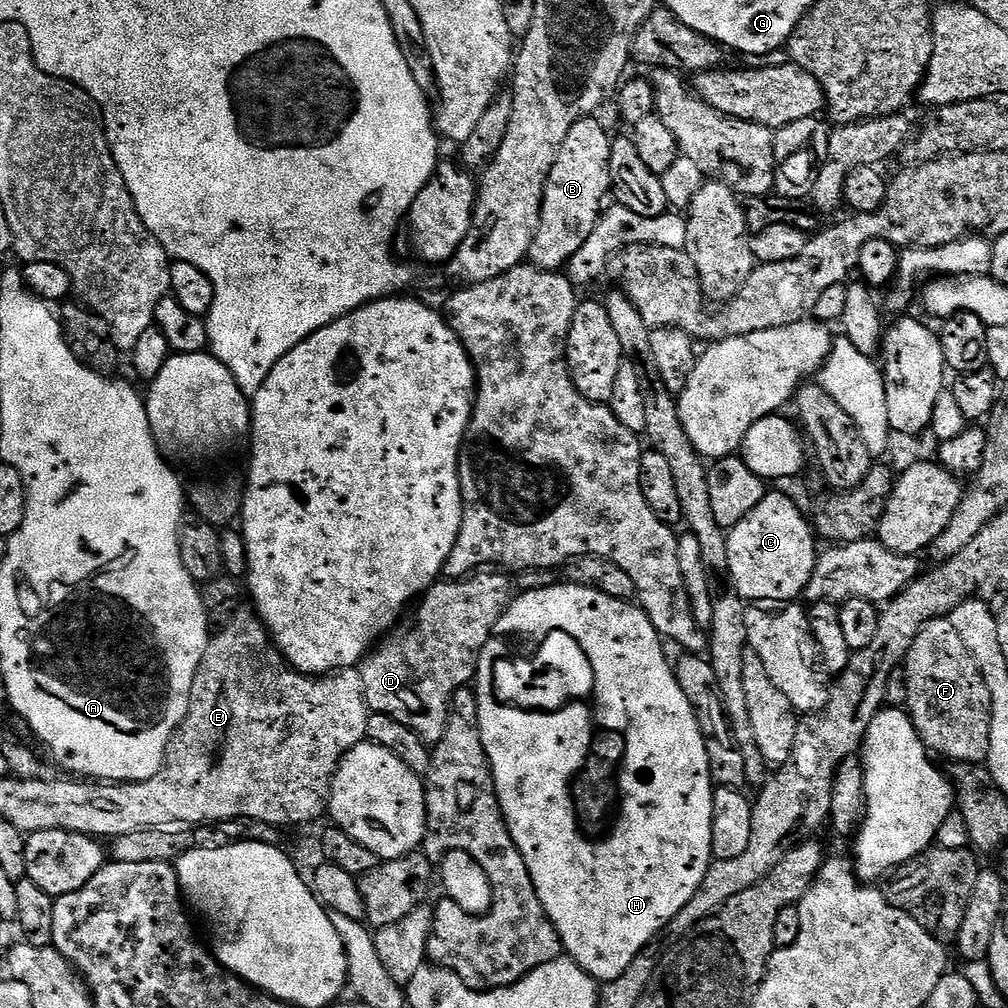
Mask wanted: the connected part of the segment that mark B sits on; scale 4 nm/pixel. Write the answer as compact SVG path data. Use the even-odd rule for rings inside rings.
M585 118L570 126L570 134L566 134L566 142L562 142L558 150L558 158L550 170L542 198L540 221L530 253L531 263L535 267L563 269L590 238L605 207L604 195L607 197L611 189L612 142L613 137L608 136L607 130L596 118Z

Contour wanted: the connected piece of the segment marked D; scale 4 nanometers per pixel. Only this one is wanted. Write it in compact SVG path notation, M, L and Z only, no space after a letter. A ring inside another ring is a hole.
M480 570L462 580L445 579L437 582L419 597L415 605L416 613L397 623L383 637L379 647L365 656L359 665L364 697L373 713L386 714L402 722L402 726L410 726L410 730L414 730L414 734L421 736L429 746L440 741L448 725L448 711L452 708L456 691L473 683L484 647L488 645L488 640L495 633L496 624L513 599L512 584L504 576L507 575L500 570Z

